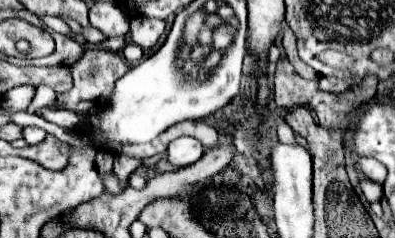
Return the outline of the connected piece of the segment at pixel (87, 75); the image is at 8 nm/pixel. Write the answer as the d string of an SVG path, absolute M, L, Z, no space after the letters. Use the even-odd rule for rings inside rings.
M85 49L83 57L77 63L73 63L69 71L73 75L73 87L65 93L57 93L55 101L51 103L51 109L71 109L77 113L87 113L107 103L115 87L115 81L123 77L129 71L129 67L127 67L127 61L119 53L111 53L103 49Z

